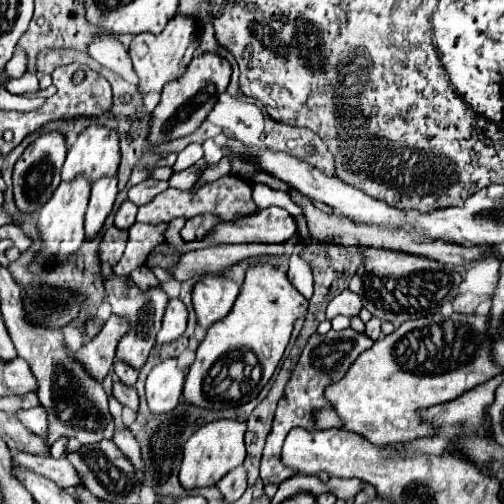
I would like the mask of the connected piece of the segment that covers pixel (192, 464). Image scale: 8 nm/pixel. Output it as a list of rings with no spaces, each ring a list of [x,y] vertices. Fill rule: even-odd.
[[[221,419],[203,425],[197,429],[189,441],[185,443],[183,449],[183,461],[179,469],[179,481],[183,489],[199,489],[199,487],[213,487],[217,481],[227,475],[231,469],[243,465],[245,461],[245,423],[241,421],[231,421],[231,419]]]

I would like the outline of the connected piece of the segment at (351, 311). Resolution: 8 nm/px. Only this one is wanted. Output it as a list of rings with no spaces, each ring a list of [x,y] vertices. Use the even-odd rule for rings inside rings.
[[[345,289],[337,297],[333,297],[333,301],[327,305],[327,319],[333,319],[337,315],[347,315],[347,317],[357,315],[361,311],[361,307],[363,307],[363,303],[361,303],[359,295]]]

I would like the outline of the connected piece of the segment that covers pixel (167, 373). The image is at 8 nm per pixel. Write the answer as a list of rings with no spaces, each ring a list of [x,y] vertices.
[[[165,359],[163,363],[155,365],[147,377],[147,405],[151,413],[161,415],[177,407],[181,391],[183,391],[183,373],[177,367],[175,359]]]

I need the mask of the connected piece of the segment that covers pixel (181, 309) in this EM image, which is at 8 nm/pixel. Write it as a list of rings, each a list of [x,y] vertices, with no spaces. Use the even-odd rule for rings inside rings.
[[[175,297],[169,301],[165,315],[163,315],[163,327],[157,333],[157,345],[165,345],[171,343],[175,339],[179,339],[185,331],[187,325],[187,309],[185,305]]]

